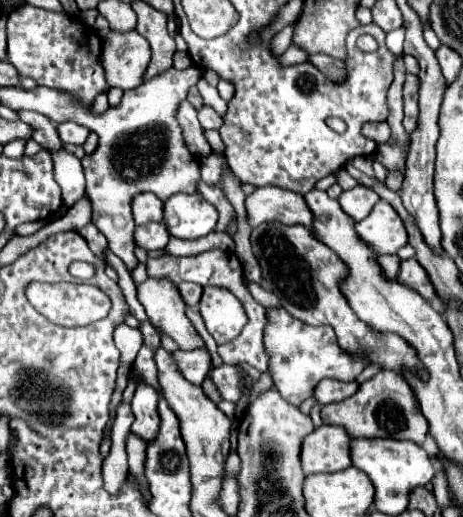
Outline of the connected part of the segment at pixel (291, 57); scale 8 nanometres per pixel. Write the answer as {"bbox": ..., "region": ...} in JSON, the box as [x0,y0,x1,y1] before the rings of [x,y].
{"bbox":[280,43,308,65],"region":[[[294,43],[290,45],[290,49],[286,49],[282,55],[280,55],[280,63],[282,65],[294,65],[294,63],[302,63],[302,61],[308,61],[308,53],[302,51],[300,47],[294,47]]]}

